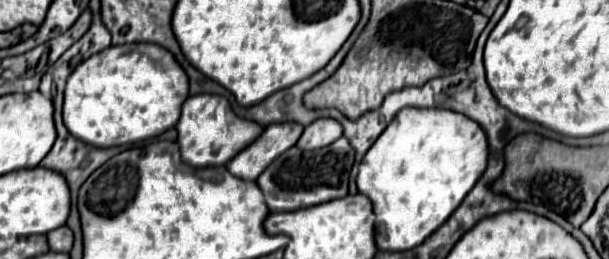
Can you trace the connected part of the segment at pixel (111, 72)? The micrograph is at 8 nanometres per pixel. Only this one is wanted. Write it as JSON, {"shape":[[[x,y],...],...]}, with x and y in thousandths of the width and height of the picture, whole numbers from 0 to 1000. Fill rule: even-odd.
{"shape":[[[179,178],[133,239],[110,301],[103,471],[123,533],[159,571],[222,556],[255,533],[291,479],[307,347],[304,270],[268,178]]]}

